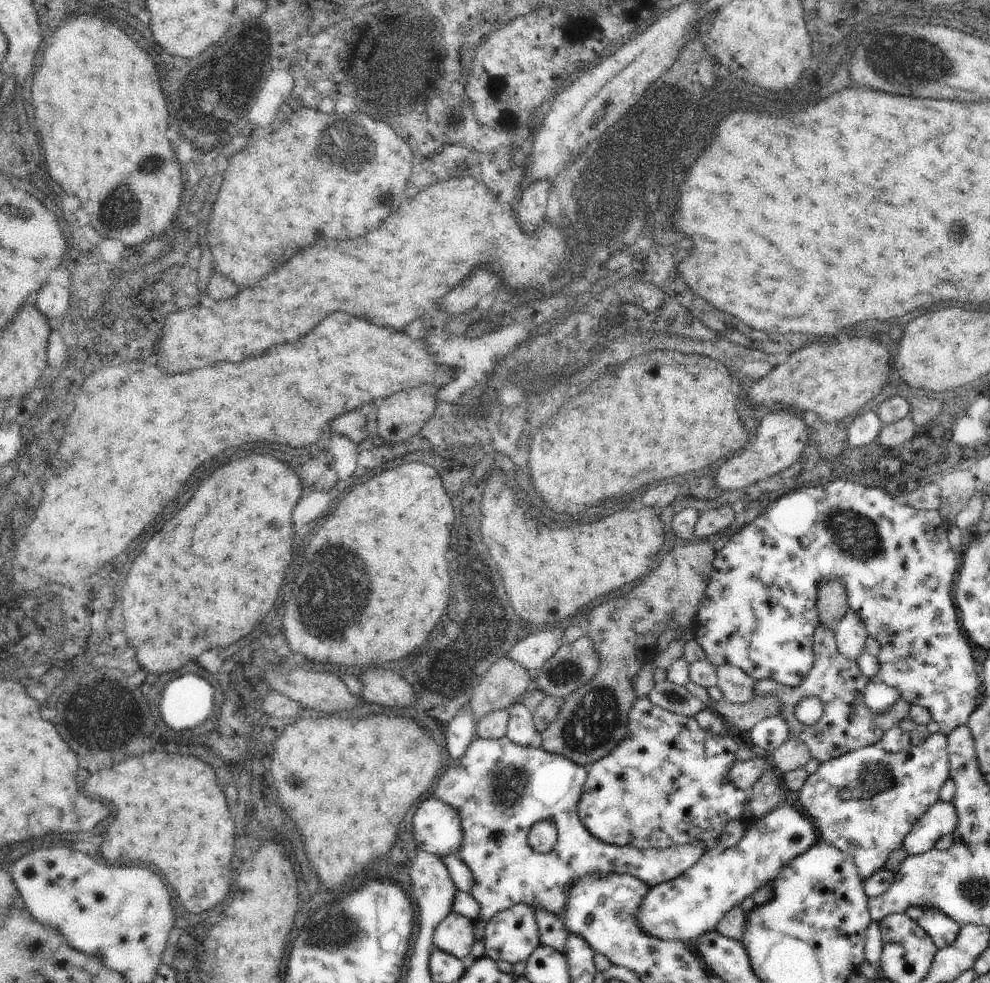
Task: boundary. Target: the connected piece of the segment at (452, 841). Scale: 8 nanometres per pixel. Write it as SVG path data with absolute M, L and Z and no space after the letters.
M433 796L423 798L413 816L413 836L419 852L429 852L439 858L457 856L463 840L457 810Z

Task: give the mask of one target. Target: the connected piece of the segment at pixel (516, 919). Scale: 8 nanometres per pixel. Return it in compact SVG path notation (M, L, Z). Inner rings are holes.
M515 904L509 910L495 914L485 926L483 944L485 944L485 956L495 962L505 960L511 966L527 962L527 958L533 954L533 950L541 944L539 942L539 926L535 920L535 910L527 904Z

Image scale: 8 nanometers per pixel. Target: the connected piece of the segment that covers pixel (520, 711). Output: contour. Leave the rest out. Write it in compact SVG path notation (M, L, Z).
M525 704L509 706L509 722L507 722L505 738L509 738L517 746L529 748L535 734L537 734L537 728L533 724L533 712L529 712Z

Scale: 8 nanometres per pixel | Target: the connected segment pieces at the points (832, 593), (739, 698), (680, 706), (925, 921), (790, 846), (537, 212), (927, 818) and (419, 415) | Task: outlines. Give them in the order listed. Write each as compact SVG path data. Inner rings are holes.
M827 582L819 586L817 612L819 612L819 626L825 626L829 630L837 628L837 622L849 612L845 586L841 582Z
M715 666L717 688L723 694L723 702L745 704L753 700L753 680L735 666Z
M669 680L657 682L651 688L651 692L647 694L647 700L653 706L659 706L663 710L675 712L679 716L689 716L689 718L693 718L705 706L699 698L695 698L691 692L687 692L685 686L677 686Z
M909 908L905 912L905 916L909 916L913 922L917 922L917 926L933 940L933 944L943 950L947 946L953 944L953 940L957 938L957 932L961 930L961 924L951 920L947 914L943 914L941 910L933 910L933 908Z
M779 804L763 818L745 822L745 832L733 848L723 848L723 844L717 844L715 848L707 848L701 854L701 858L689 870L679 874L675 880L653 886L641 900L641 910L637 914L637 922L643 932L647 932L649 936L655 936L659 940L665 940L665 942L681 940L681 942L693 944L693 940L697 940L699 936L715 932L719 920L725 914L729 914L731 908L741 906L741 902L745 898L749 898L753 892L757 892L765 884L771 884L785 864L789 864L793 858L807 852L817 840L819 840L817 830L813 830L813 826L807 822L807 818L803 818L793 806Z
M539 180L527 186L521 194L521 200L515 206L515 214L519 218L519 226L523 230L537 230L541 220L545 218L545 206L547 206L547 192L549 192L549 180Z
M937 802L927 810L903 840L903 850L909 856L919 856L935 846L941 836L953 834L957 826L957 810L949 802Z
M431 384L397 392L377 408L377 438L403 444L413 438L437 410L437 388Z

